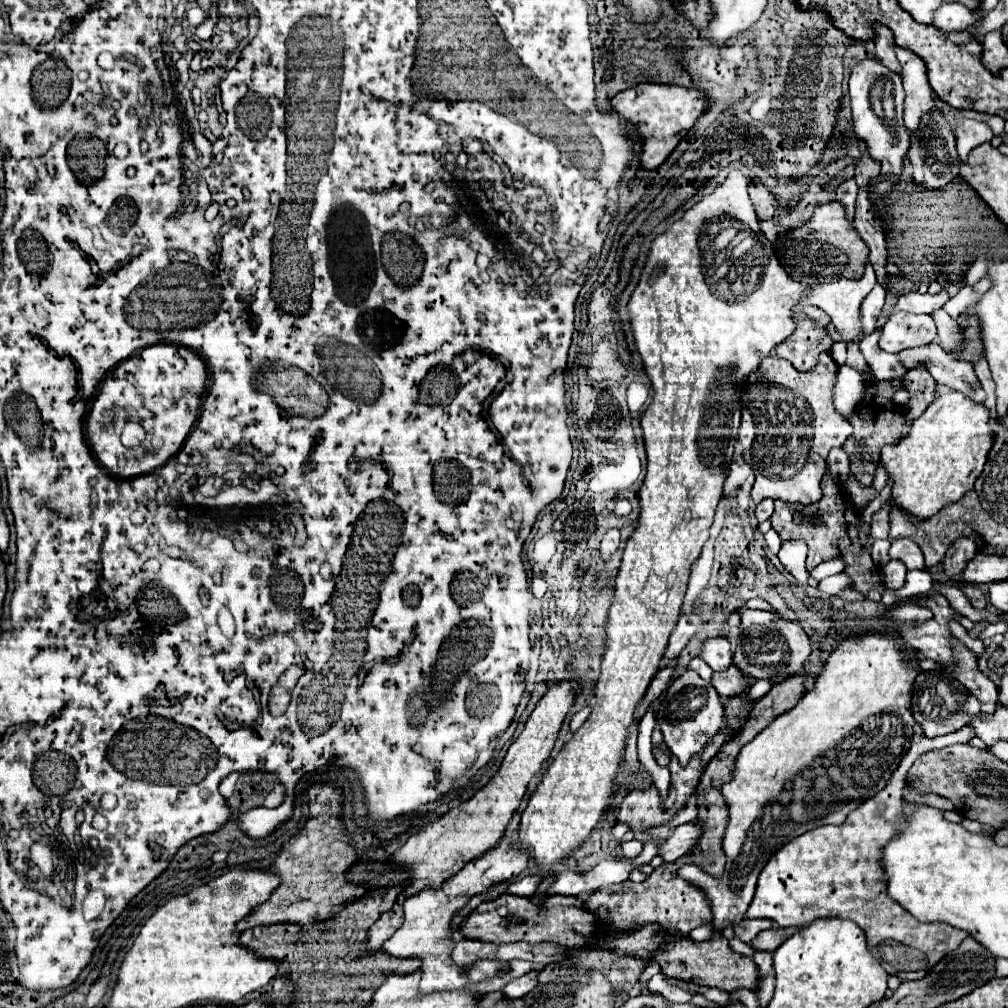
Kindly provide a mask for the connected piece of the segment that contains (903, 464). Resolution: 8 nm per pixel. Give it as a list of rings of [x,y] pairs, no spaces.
[[[948,392],[934,400],[928,410],[916,418],[908,430],[908,434],[898,444],[888,444],[882,448],[882,466],[892,480],[890,502],[894,502],[900,510],[912,514],[918,520],[928,520],[952,502],[958,502],[968,490],[974,488],[976,478],[982,474],[982,468],[988,460],[992,436],[990,436],[990,412],[982,404],[968,400],[962,392]]]

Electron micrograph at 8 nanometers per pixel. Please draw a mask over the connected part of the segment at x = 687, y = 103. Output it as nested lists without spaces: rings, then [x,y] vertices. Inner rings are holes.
[[[638,84],[638,86],[614,96],[612,108],[620,116],[630,120],[632,124],[638,124],[638,132],[644,140],[640,164],[646,170],[654,170],[672,154],[672,150],[678,146],[678,142],[682,138],[686,138],[686,134],[694,126],[694,122],[708,110],[708,96],[704,92],[698,92],[692,88],[682,88],[682,86]]]

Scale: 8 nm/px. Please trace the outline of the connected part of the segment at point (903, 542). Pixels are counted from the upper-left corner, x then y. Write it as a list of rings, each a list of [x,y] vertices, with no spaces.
[[[898,538],[898,540],[892,540],[892,546],[890,546],[890,558],[892,560],[902,560],[906,564],[908,570],[914,570],[914,568],[926,568],[924,566],[924,556],[922,556],[922,550],[918,548],[918,544],[910,538]]]

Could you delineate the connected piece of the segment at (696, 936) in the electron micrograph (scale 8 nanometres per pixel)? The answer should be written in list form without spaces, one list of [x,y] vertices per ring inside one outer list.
[[[708,923],[707,925],[702,925],[694,929],[689,934],[689,938],[694,940],[695,942],[701,942],[712,938],[713,934],[714,934],[714,928],[711,923]]]

